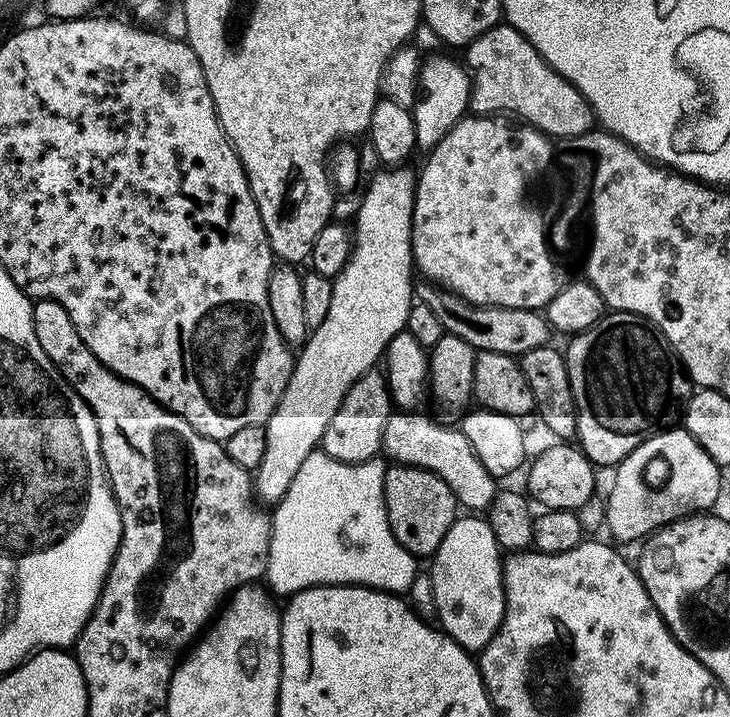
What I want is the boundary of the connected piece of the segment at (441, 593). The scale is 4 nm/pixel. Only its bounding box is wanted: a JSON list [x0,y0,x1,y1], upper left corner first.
[430,514,504,654]

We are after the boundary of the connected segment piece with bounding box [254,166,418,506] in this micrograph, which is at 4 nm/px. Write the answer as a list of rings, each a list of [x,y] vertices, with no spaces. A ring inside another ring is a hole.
[[[396,166],[391,170],[380,170],[371,178],[368,189],[364,192],[364,197],[360,200],[360,209],[356,212],[356,228],[352,232],[352,253],[346,262],[346,266],[340,272],[336,273],[332,280],[332,297],[330,298],[330,310],[326,310],[326,318],[322,318],[322,326],[311,329],[308,333],[308,339],[304,341],[299,349],[300,357],[296,360],[296,365],[292,368],[292,373],[288,376],[288,381],[283,381],[282,391],[279,393],[276,409],[272,411],[272,415],[268,417],[264,429],[264,453],[260,459],[260,465],[254,470],[254,492],[257,497],[265,505],[275,505],[286,494],[286,490],[290,490],[290,482],[294,482],[294,474],[298,474],[302,462],[306,462],[308,455],[317,451],[321,447],[324,435],[326,434],[326,426],[330,426],[330,418],[334,418],[334,414],[338,410],[338,406],[342,406],[342,402],[346,398],[346,394],[354,386],[354,382],[358,382],[358,378],[365,376],[367,372],[373,371],[377,367],[376,364],[380,360],[380,355],[388,348],[388,343],[395,338],[399,332],[403,333],[408,327],[408,315],[414,303],[414,279],[412,280],[412,272],[414,276],[414,261],[412,258],[412,207],[416,201],[416,181],[418,179],[415,171],[411,172],[408,166]]]

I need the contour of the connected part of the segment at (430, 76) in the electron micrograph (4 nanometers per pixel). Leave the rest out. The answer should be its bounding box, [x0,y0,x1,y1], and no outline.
[412,56,472,150]

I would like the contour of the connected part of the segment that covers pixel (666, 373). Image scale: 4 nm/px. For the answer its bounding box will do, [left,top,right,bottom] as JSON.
[566,312,694,466]

